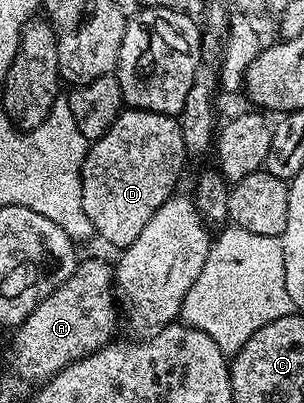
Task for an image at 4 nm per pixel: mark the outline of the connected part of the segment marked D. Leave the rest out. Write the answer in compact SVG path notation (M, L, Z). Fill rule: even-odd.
M125 109L114 120L114 124L110 124L107 132L89 145L88 155L82 164L82 208L93 231L117 248L134 244L142 228L146 228L150 216L154 216L154 212L158 212L158 208L162 208L162 204L166 204L166 200L177 193L176 185L180 182L184 161L186 155L182 144L182 128L173 115Z

